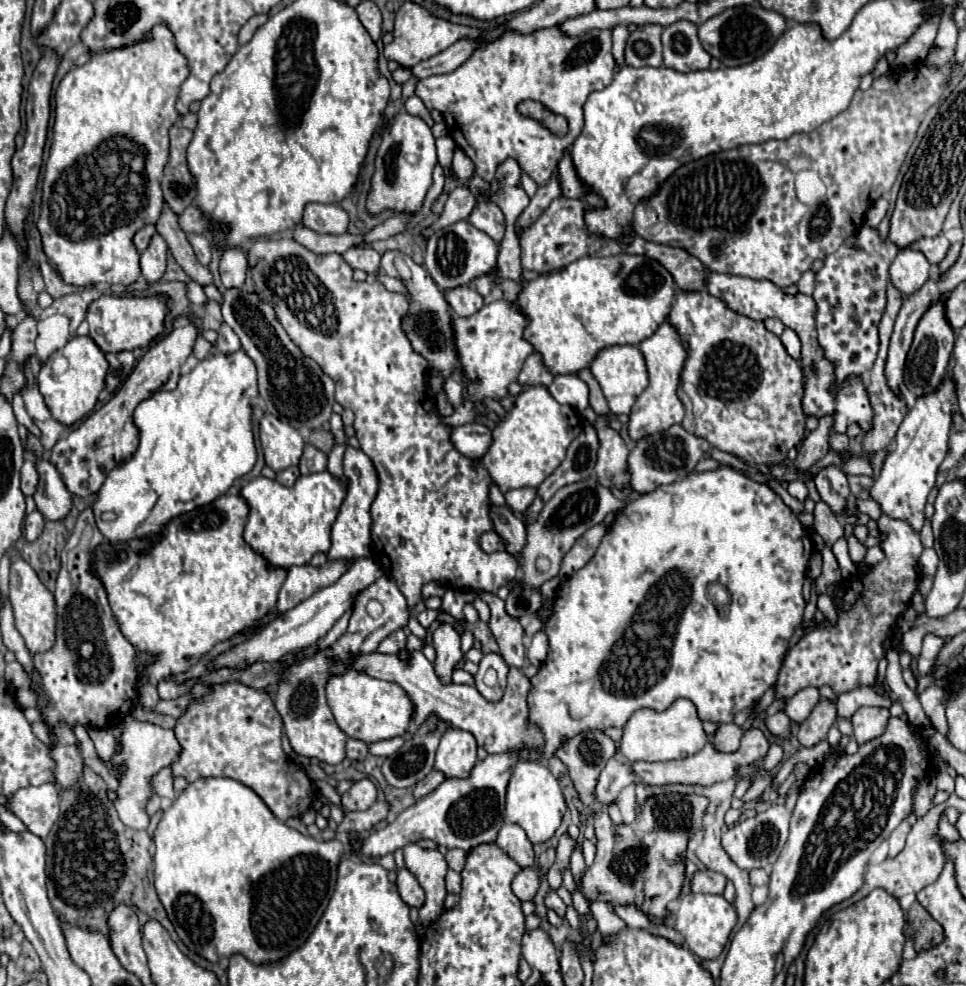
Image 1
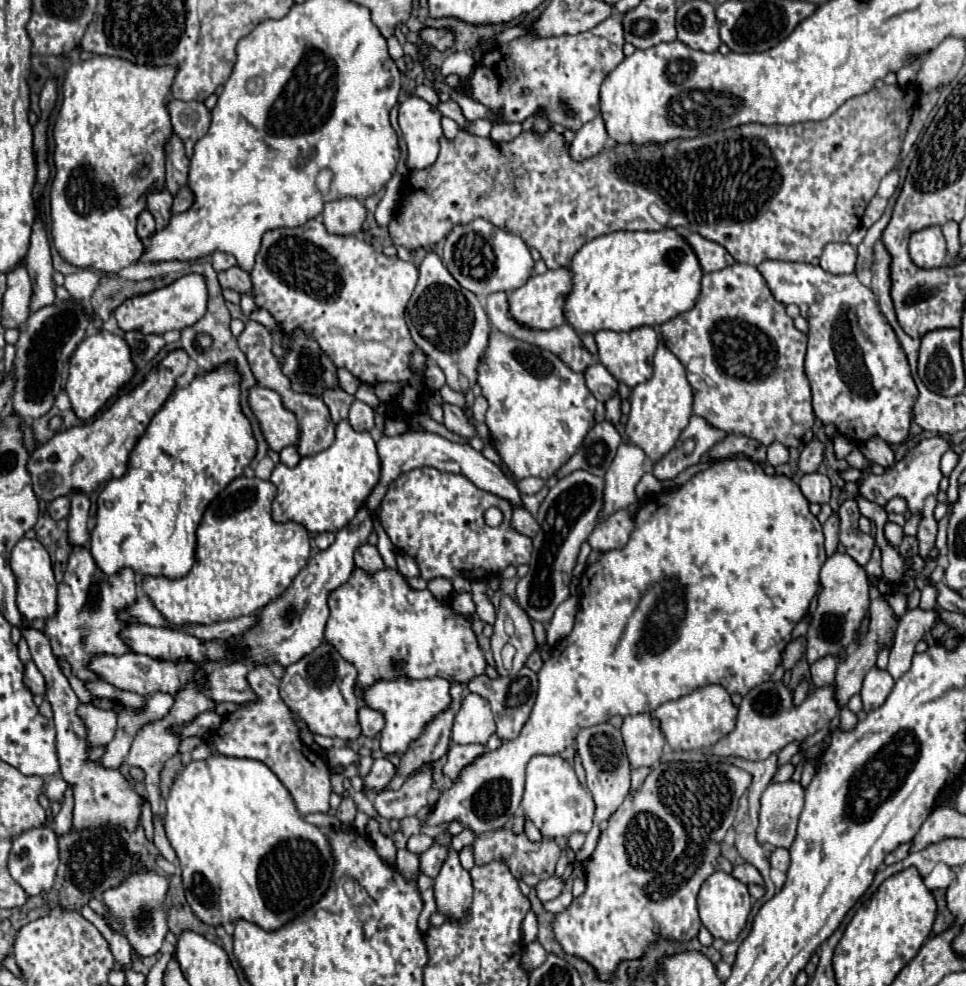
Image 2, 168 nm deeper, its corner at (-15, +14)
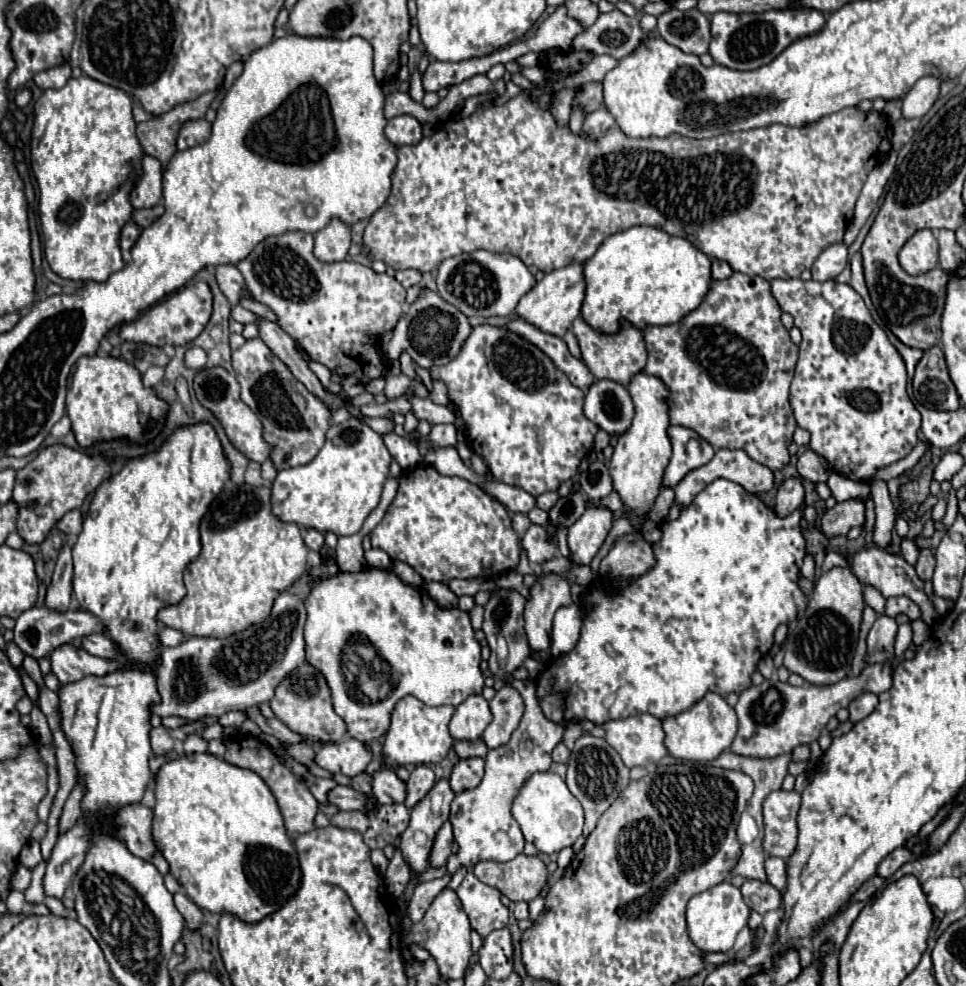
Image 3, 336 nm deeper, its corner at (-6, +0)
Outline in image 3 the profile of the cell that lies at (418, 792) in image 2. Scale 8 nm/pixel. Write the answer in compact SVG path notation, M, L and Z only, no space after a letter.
M418 765L408 779L408 797L406 797L406 807L412 809L436 783L434 771L428 765Z

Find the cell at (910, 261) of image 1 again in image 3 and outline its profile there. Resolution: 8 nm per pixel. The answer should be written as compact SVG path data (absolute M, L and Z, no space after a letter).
M930 229L916 231L898 253L900 265L910 275L920 275L938 265L938 243Z

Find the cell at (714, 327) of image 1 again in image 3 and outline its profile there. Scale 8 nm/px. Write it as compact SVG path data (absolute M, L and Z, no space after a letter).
M734 273L730 279L712 281L710 293L698 309L682 317L678 323L662 327L644 327L644 343L648 361L646 375L658 377L668 387L668 417L672 425L694 429L714 449L742 449L750 459L770 467L772 471L788 465L788 445L796 429L788 395L798 361L798 345L792 343L788 329L780 321L782 309L772 295L770 281Z

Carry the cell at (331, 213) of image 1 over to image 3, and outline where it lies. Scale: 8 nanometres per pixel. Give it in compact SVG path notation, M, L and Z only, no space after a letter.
M332 219L328 227L314 235L314 255L322 263L344 261L350 247L350 229L340 219Z

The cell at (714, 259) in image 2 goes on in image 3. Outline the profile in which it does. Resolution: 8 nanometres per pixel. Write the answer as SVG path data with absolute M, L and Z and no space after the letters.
M712 259L712 277L714 279L728 279L732 275L732 267L726 261L720 259Z

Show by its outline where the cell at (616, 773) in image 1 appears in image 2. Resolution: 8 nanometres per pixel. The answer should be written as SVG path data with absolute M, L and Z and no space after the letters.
M647 713L625 717L621 733L631 771L637 767L651 767L655 761L659 761L665 737L659 733L657 721L653 721Z

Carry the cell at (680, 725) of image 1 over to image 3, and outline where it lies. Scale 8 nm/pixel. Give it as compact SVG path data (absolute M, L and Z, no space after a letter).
M706 693L694 707L666 717L662 725L666 731L666 747L670 755L686 761L712 761L732 745L738 721L734 709L718 693Z

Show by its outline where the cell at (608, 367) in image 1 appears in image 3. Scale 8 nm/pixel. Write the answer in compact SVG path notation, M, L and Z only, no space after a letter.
M580 315L574 319L572 323L572 333L576 335L580 349L582 349L582 359L586 363L586 367L592 371L592 375L596 379L612 379L616 383L628 385L630 379L640 373L646 365L646 345L644 345L644 337L642 331L636 329L634 325L630 325L626 319L620 319L620 331L604 335L596 329L592 329Z

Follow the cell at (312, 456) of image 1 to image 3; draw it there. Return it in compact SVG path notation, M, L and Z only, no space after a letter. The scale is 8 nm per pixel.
M258 337L248 339L240 349L232 351L232 369L242 389L242 401L256 413L264 427L262 437L270 445L270 461L274 467L282 471L310 463L322 449L324 435L330 427L330 407L294 379L290 369Z

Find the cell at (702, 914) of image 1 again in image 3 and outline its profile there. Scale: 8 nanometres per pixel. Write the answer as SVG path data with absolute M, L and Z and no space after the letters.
M724 881L724 883L710 887L704 893L694 895L688 901L688 905L686 905L688 935L694 941L694 945L700 947L702 951L708 951L708 953L722 951L722 953L726 953L726 951L732 949L736 935L748 925L748 915L750 915L750 909L746 907L740 889L734 887L732 883Z

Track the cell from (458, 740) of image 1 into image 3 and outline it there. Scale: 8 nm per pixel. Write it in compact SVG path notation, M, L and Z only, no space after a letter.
M476 693L456 707L456 713L450 719L450 733L456 741L478 739L482 737L490 721L492 721L492 713L488 701Z

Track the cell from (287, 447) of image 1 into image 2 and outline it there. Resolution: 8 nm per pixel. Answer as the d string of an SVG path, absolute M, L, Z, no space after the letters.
M257 385L249 393L249 405L257 415L261 431L273 451L279 453L281 449L299 443L301 433L297 417L283 405L279 393Z

